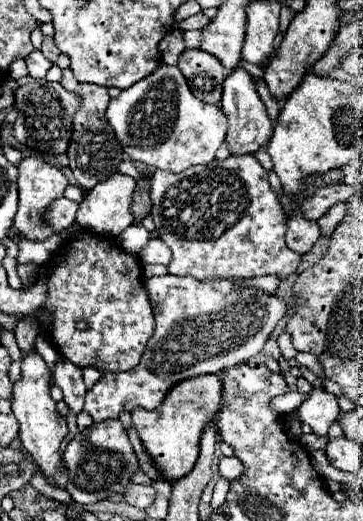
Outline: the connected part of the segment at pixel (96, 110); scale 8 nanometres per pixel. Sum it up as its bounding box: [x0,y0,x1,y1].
[61,71,123,191]

